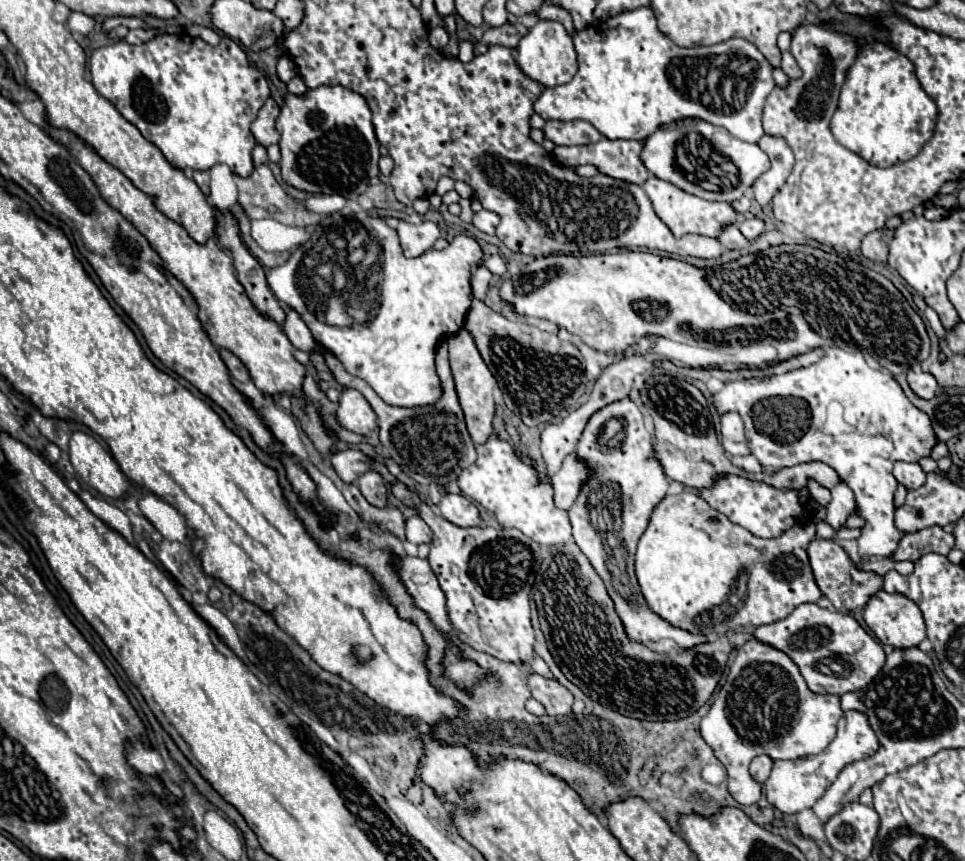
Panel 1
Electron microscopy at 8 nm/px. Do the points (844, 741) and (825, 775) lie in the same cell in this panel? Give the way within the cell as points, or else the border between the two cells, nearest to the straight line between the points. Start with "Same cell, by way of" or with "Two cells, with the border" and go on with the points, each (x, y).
Same cell, by way of (836, 756)

